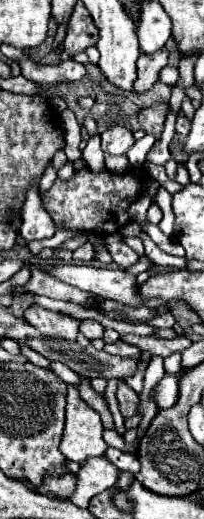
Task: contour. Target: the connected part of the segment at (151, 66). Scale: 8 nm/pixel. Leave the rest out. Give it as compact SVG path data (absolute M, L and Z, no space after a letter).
M162 47L162 51L156 51L154 55L140 55L138 59L138 79L134 83L134 91L142 93L150 89L156 81L160 71L168 65L168 49Z

